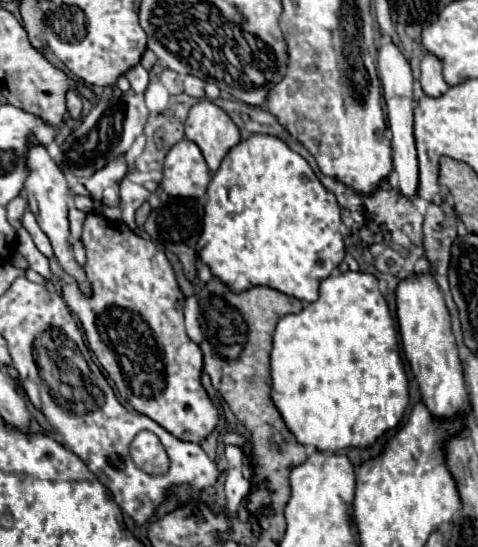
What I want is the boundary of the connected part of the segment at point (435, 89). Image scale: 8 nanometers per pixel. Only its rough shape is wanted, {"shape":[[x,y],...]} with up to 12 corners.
{"shape":[[433,54],[423,56],[419,82],[429,98],[449,90],[441,62]]}

